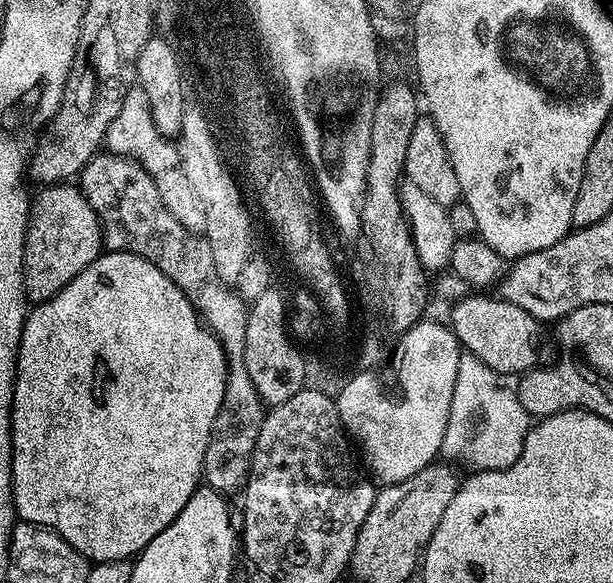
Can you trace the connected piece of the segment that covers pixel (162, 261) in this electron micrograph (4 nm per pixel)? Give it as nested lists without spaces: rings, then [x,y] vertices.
[[[100,152],[81,175],[81,189],[94,208],[103,228],[103,245],[108,251],[128,250],[130,254],[149,260],[190,300],[196,314],[215,335],[227,357],[227,384],[209,444],[205,448],[202,481],[224,496],[238,495],[247,485],[251,471],[253,448],[265,413],[265,403],[249,376],[245,365],[245,324],[248,303],[238,289],[224,282],[213,262],[213,248],[209,248],[202,233],[185,228],[161,200],[153,175],[142,162],[124,154]]]

